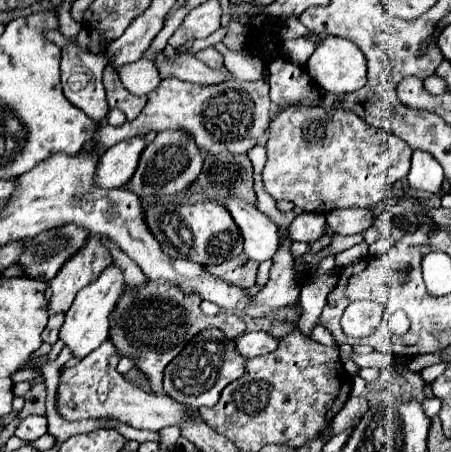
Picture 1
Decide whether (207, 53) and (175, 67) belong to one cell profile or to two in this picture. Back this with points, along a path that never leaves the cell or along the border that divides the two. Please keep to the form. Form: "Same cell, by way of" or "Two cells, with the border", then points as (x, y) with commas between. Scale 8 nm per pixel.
Two cells, with the border (196, 54), (196, 56), (200, 60), (202, 60), (202, 62), (204, 62), (206, 66), (209, 66), (210, 68), (225, 68)

